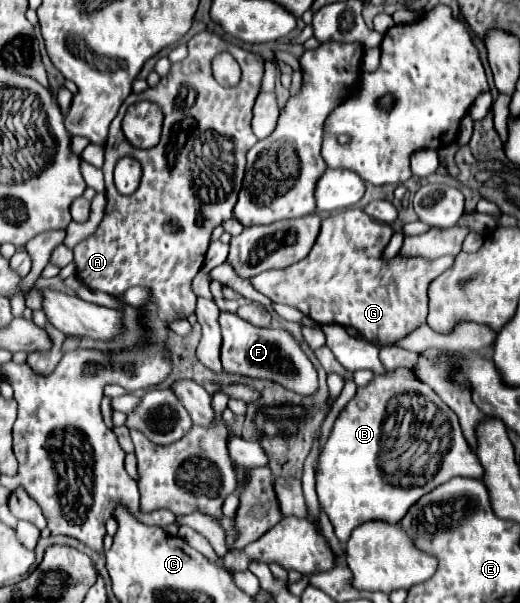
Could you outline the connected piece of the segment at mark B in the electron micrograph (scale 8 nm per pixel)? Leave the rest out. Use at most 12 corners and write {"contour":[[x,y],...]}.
{"contour":[[397,368],[357,388],[315,482],[335,536],[483,476],[457,414]]}

